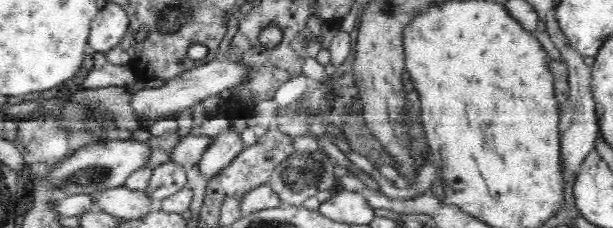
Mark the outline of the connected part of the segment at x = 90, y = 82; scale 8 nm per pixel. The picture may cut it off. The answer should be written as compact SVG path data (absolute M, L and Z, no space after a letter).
M86 46L87 51L94 58L94 66L85 77L84 88L101 88L111 86L126 86L128 82L137 81L135 72L128 68L120 68L106 60L106 53L90 51L92 47Z

